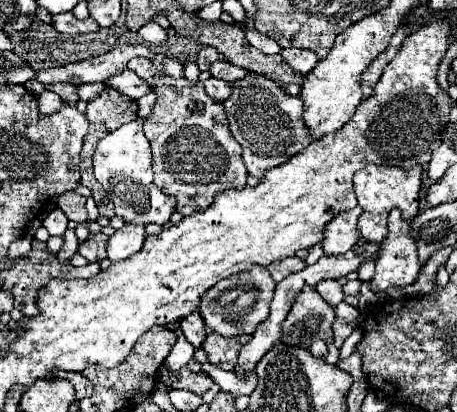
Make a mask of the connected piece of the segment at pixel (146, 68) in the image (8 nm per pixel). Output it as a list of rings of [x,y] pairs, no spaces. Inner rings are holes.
[[[132,58],[130,62],[128,62],[128,68],[130,70],[134,70],[140,78],[144,78],[144,80],[148,80],[148,78],[152,78],[154,74],[156,74],[156,66],[152,64],[152,60],[148,60],[148,58]]]

